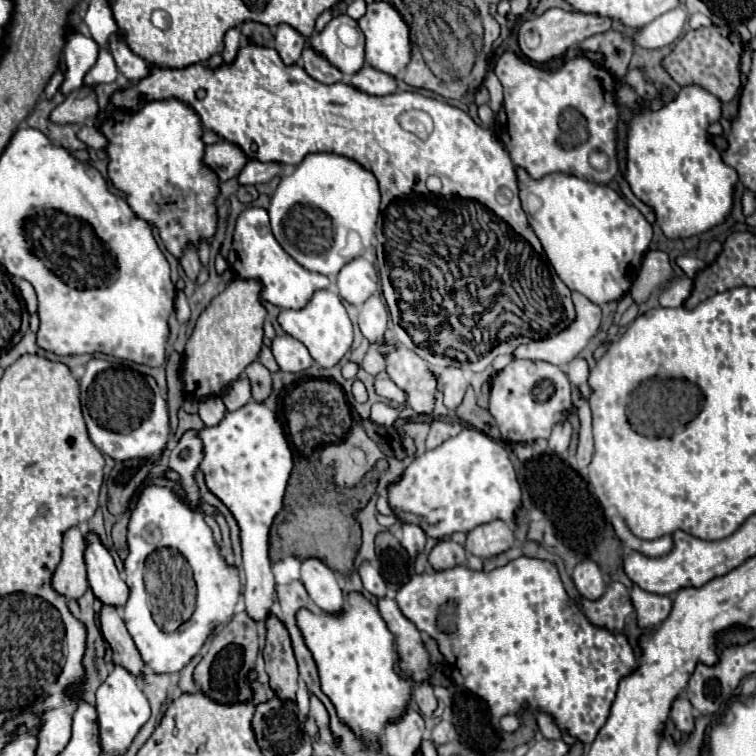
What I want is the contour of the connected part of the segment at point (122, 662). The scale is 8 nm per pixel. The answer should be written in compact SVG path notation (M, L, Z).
M103 606L103 610L101 610L101 632L113 650L115 664L129 670L135 678L143 678L143 666L145 666L143 658L141 658L133 638L129 636L125 622L123 622L117 608Z

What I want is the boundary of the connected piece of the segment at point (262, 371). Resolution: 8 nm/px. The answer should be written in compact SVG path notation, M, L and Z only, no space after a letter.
M259 360L251 362L251 366L247 366L247 370L243 370L241 376L249 380L249 384L251 384L251 398L255 402L263 402L263 400L267 400L271 396L271 390L273 390L271 372Z

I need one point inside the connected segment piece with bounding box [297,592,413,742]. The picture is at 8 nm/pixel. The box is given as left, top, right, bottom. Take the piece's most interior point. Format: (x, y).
(355, 652)

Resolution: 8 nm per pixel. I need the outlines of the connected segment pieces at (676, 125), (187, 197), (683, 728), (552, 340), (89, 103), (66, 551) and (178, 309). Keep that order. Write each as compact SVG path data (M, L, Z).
M685 86L673 102L657 112L639 112L629 124L627 136L627 182L633 194L655 210L657 222L667 238L681 238L705 232L721 224L733 206L733 186L737 172L721 160L717 148L707 138L707 124L719 120L721 102L699 86Z
M167 98L167 100L151 100L139 112L113 112L113 116L101 124L101 132L109 140L107 146L109 180L117 190L125 192L125 200L131 206L131 210L135 210L135 216L143 218L147 224L159 230L159 236L169 254L181 258L187 244L197 248L201 240L207 242L213 240L217 232L215 198L219 196L219 178L203 162L205 154L205 144L201 140L203 128L197 112L189 104L177 98Z
M685 696L677 698L673 708L671 708L671 720L675 724L675 728L681 732L681 734L691 734L695 724L693 724L693 706L691 702L687 702Z
M573 292L573 304L575 320L571 326L561 330L557 336L521 344L513 356L527 360L545 360L555 366L569 364L589 344L601 322L601 308L587 300L583 294Z
M83 86L79 92L73 90L63 104L51 112L51 122L55 124L83 124L89 118L95 118L99 112L95 92L89 86Z
M69 528L63 534L63 558L53 574L53 588L67 598L77 600L89 588L83 558L85 548L87 540L79 528Z
M177 290L176 293L175 312L179 322L188 323L191 311L189 311L187 299L182 290Z

